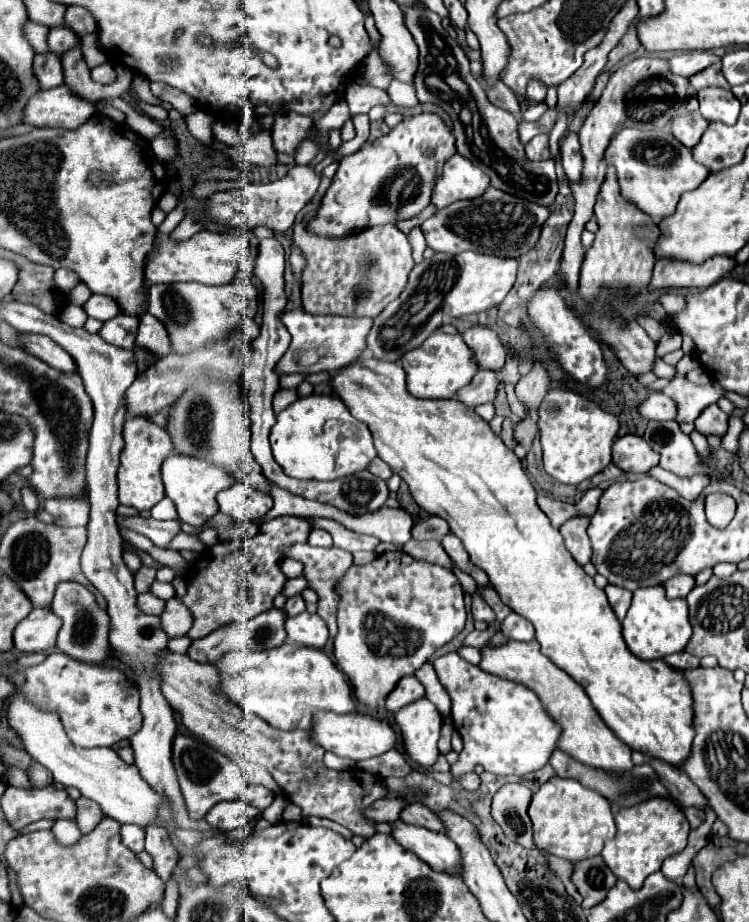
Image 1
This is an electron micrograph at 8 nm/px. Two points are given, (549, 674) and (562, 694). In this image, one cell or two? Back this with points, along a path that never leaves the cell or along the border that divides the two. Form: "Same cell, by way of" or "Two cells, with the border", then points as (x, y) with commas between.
Same cell, by way of (554, 683)

